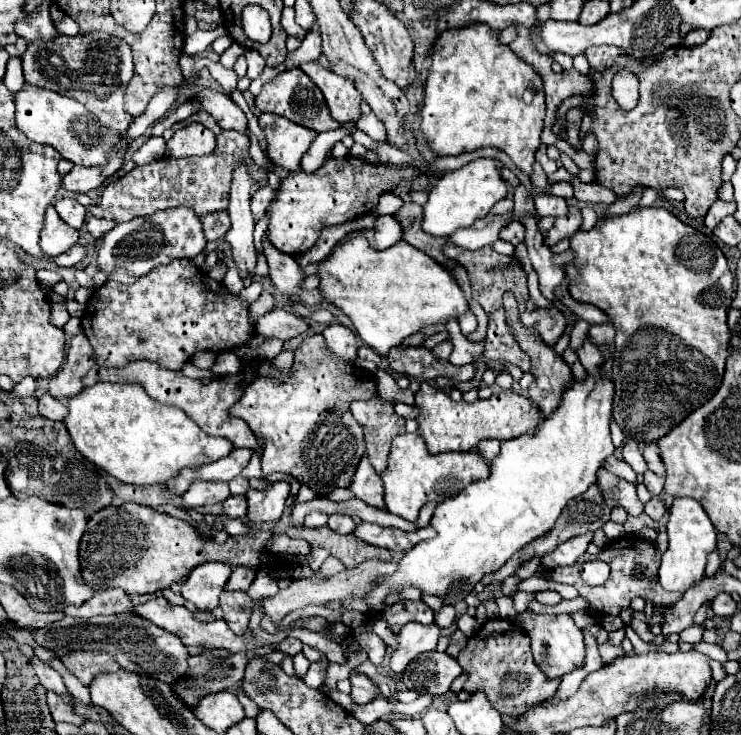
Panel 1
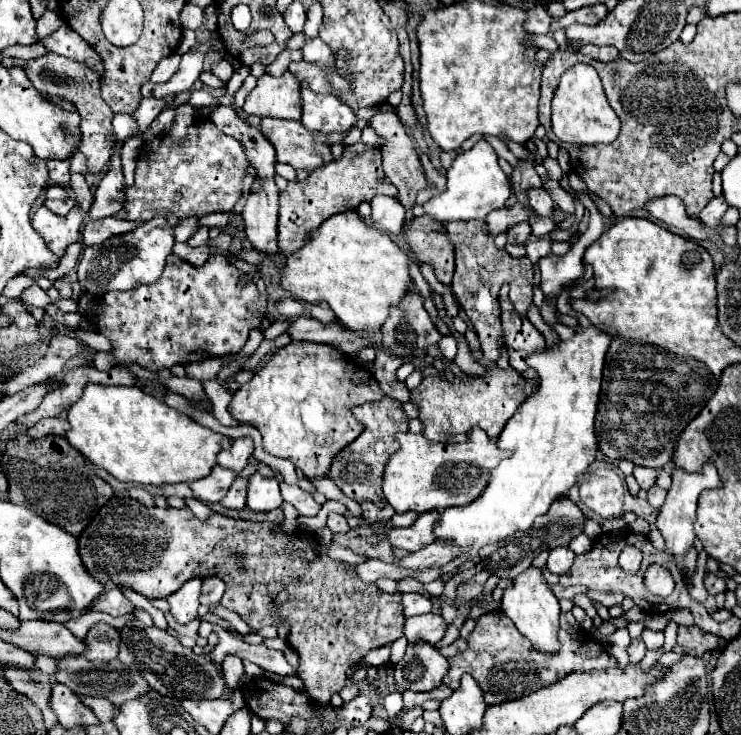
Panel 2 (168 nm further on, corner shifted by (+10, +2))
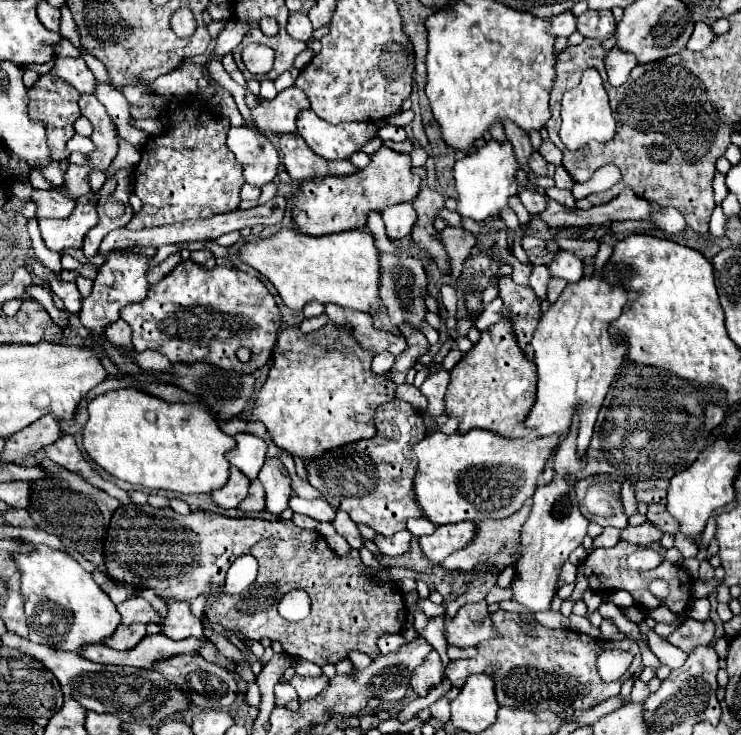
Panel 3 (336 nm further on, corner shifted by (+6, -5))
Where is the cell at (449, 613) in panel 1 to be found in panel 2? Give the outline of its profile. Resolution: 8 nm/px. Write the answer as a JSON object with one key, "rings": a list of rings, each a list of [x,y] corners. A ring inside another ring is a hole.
{"rings":[[[404,593],[402,595],[402,605],[404,605],[404,617],[412,617],[412,615],[422,615],[432,611],[432,603],[422,597],[420,593]]]}

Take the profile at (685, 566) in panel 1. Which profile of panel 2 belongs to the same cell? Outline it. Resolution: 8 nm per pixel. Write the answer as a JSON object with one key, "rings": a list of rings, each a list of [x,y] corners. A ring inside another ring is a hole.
{"rings":[[[706,461],[700,473],[688,473],[684,469],[674,469],[672,471],[672,487],[666,495],[664,505],[660,507],[660,515],[658,515],[658,521],[656,521],[656,527],[658,527],[658,531],[662,533],[662,537],[666,541],[666,553],[670,557],[684,555],[692,547],[692,543],[696,539],[694,521],[696,521],[698,497],[700,497],[702,491],[718,489],[718,487],[722,487],[722,481],[720,481],[720,475],[716,471],[716,465],[712,461]]]}

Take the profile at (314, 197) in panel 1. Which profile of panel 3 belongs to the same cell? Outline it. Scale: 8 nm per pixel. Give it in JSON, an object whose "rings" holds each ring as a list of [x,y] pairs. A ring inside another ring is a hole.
{"rings":[[[380,146],[370,156],[370,164],[364,170],[358,170],[348,176],[326,176],[300,182],[290,198],[292,222],[302,234],[308,236],[324,236],[342,230],[364,228],[366,218],[372,210],[380,212],[386,206],[410,202],[412,196],[416,196],[418,192],[420,178],[412,174],[410,156]]]}

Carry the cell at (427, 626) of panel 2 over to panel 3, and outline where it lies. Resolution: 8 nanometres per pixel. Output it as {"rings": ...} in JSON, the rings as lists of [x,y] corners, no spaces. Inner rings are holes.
{"rings":[[[484,600],[462,606],[452,620],[446,620],[446,642],[450,646],[478,646],[480,642],[494,636],[496,632],[492,630],[490,614]]]}

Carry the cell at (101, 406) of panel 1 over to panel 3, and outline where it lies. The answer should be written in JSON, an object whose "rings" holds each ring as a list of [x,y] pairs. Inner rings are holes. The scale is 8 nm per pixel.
{"rings":[[[136,388],[110,390],[88,400],[88,420],[82,430],[82,442],[90,460],[114,478],[152,490],[162,488],[180,494],[208,494],[222,488],[230,474],[230,464],[224,454],[236,446],[236,440],[220,430],[218,422],[212,420],[212,412],[208,412],[204,404],[172,404]]]}

